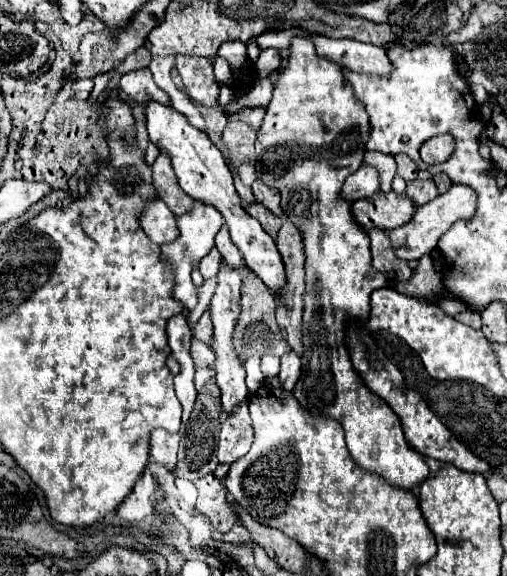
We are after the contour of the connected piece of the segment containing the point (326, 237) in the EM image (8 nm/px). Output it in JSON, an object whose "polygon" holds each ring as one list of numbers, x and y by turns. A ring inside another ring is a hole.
{"polygon":[[292,38,292,46,290,46,290,56,288,56,288,66,284,68,284,72,280,74,276,86,274,86,274,96,266,108,266,116,264,116,264,122,262,126,258,128,258,136,256,136,256,174,258,178,268,186,268,188,276,188,282,196,282,210,284,214,290,218,290,222,294,222,302,232,308,232,308,238,304,238,306,242,306,292,304,292,304,326,302,326,302,332,304,332,304,356,302,356,302,378,298,380,296,388,294,388,294,396,296,400,302,404,302,408,306,408,312,416,328,416,332,420,338,420,346,432,346,444,348,444,348,450,350,450,350,456,352,460,366,472,374,472,378,474,380,478,384,478,388,484,392,486,398,486,402,490,410,490,414,492,416,486,420,486,428,476,430,476,430,468,426,466,424,458,420,452,412,450,410,444,404,440,404,434,402,434,402,428,400,428,400,420,398,416,390,410,390,406,376,394,372,394,362,378,356,374,356,370,352,368,352,362,350,362,350,356,346,352,346,346,344,346,344,322,346,320,366,320,368,312,370,312,370,294,378,288,384,288,388,286,388,278,384,278,380,272,376,272,370,264,370,238,368,234,360,228,358,223,354,220,351,213,351,206,353,202,344,202,340,198,340,188,344,184,344,180,356,172,360,166,362,166,362,156,364,156,364,144,368,140,368,114,364,110,364,106,354,98,354,92,350,88,350,84,344,82,342,78,342,70,338,64,332,64,324,58,318,58,316,56,316,50,314,50,314,44,312,40,302,40,302,38]]}

